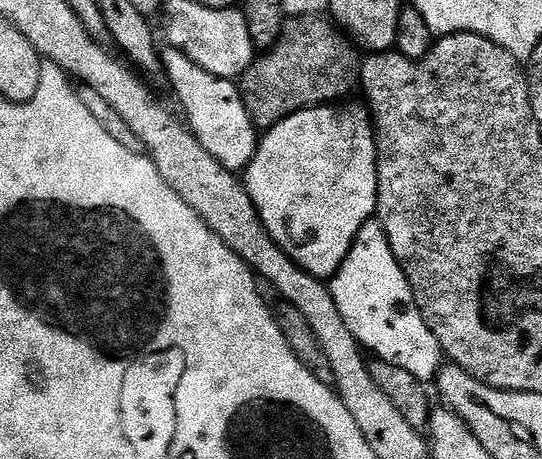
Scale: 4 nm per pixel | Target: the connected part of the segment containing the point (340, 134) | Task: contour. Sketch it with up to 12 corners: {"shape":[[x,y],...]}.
{"shape":[[365,105],[261,135],[244,185],[296,265],[333,279],[378,209]]}

